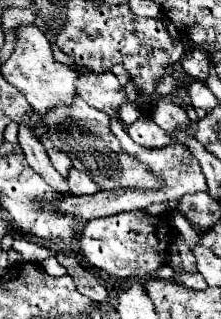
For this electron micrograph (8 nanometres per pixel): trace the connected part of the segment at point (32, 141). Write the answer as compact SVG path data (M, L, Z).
M19 124L19 146L23 148L23 154L29 162L29 166L57 192L63 192L65 196L69 196L69 186L67 180L51 166L47 150L43 150L43 144L39 142L39 136L35 134L35 130L31 130L31 126L27 124Z

